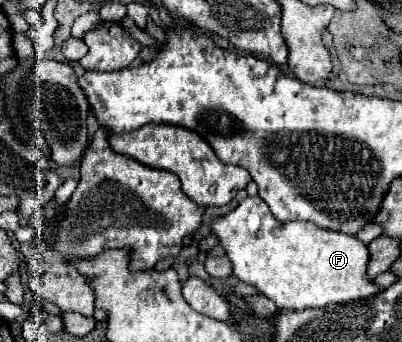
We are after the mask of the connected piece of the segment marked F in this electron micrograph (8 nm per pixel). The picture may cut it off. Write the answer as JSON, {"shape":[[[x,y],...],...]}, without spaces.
{"shape":[[[259,196],[245,198],[229,214],[213,218],[209,230],[213,236],[219,238],[219,246],[231,260],[235,278],[247,286],[257,288],[257,292],[273,300],[277,308],[301,312],[305,308],[323,308],[327,304],[341,304],[341,302],[369,298],[379,292],[379,288],[365,276],[367,246],[363,242],[341,232],[323,230],[311,222],[279,222],[269,212],[267,204],[259,200]]]}

